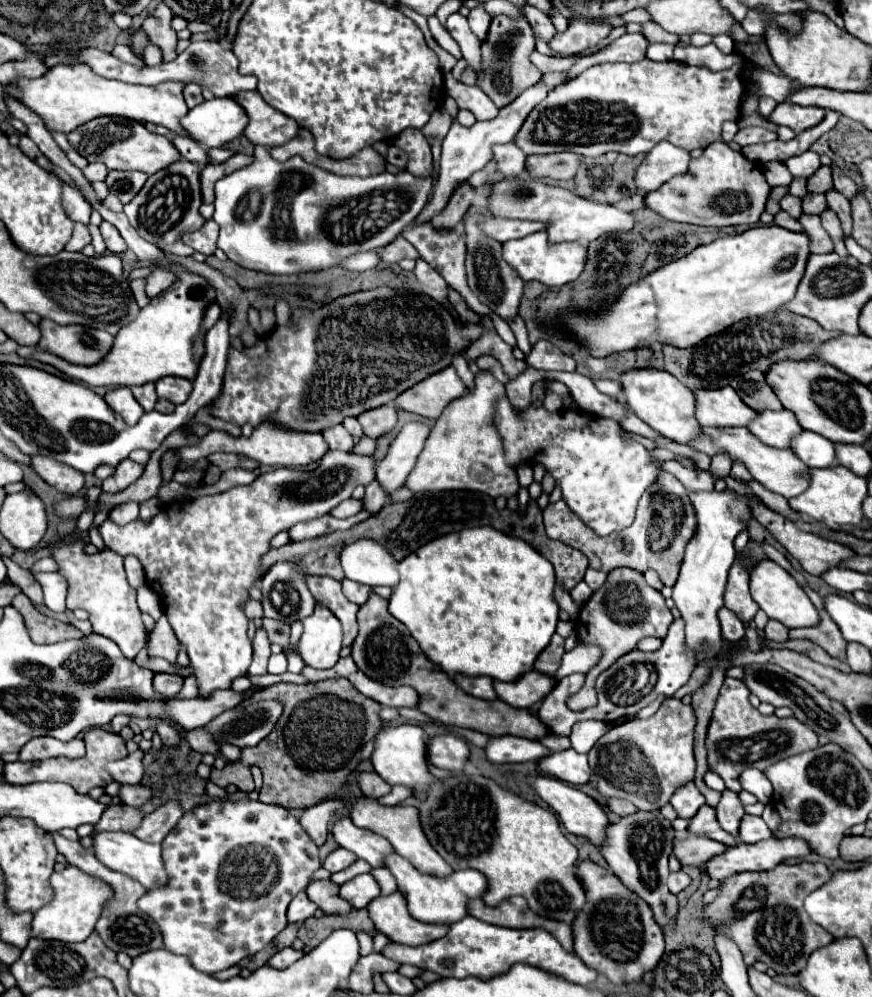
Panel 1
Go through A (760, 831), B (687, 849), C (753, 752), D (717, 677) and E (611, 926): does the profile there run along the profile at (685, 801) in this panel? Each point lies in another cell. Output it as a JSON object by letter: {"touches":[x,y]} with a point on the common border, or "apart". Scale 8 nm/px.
{"A":"apart","B":"apart","C":"apart","D":{"touches":[699,791]},"E":"apart"}

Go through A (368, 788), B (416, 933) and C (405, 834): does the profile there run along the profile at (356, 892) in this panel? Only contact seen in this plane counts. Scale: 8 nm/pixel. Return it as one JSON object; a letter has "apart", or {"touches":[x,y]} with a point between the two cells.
{"A":"apart","B":{"touches":[373,900]},"C":"apart"}

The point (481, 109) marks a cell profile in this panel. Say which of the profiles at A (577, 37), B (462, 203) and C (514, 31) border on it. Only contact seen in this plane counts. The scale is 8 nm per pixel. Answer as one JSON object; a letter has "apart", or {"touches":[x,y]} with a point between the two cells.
{"A":"apart","B":"apart","C":{"touches":[488,96]}}

